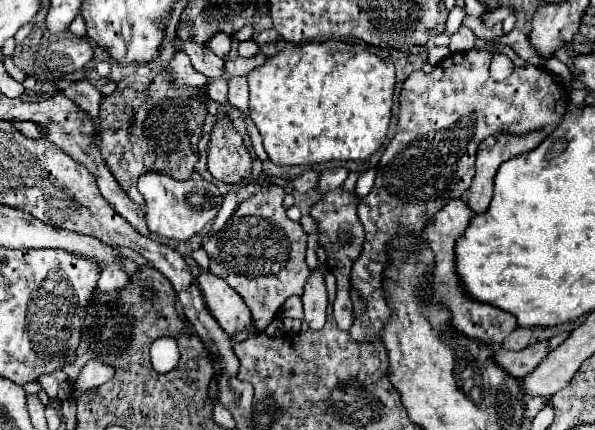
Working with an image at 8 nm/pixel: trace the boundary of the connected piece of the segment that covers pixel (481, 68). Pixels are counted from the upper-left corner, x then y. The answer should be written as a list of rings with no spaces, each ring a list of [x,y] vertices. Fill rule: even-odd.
[[[498,45],[494,51],[470,49],[464,53],[452,53],[442,63],[438,63],[438,67],[432,73],[414,71],[406,77],[400,91],[396,135],[386,147],[378,163],[378,177],[374,181],[372,193],[362,197],[358,205],[358,217],[366,229],[366,243],[350,273],[350,287],[360,293],[366,305],[366,311],[360,315],[354,315],[352,327],[348,331],[354,341],[372,341],[374,337],[378,337],[382,325],[386,323],[390,315],[390,309],[386,307],[386,297],[382,291],[382,271],[388,259],[386,257],[388,243],[394,239],[396,231],[400,229],[398,225],[402,225],[404,231],[422,231],[426,223],[432,219],[432,215],[440,211],[450,199],[462,197],[474,179],[476,149],[486,137],[490,137],[492,133],[502,133],[502,131],[510,131],[516,135],[516,133],[528,133],[534,129],[552,127],[564,119],[566,111],[568,111],[566,87],[544,67],[534,67],[522,57],[518,57],[514,49],[510,49],[508,45]],[[494,53],[504,53],[514,63],[512,75],[502,83],[492,81],[488,73],[490,59]]]

